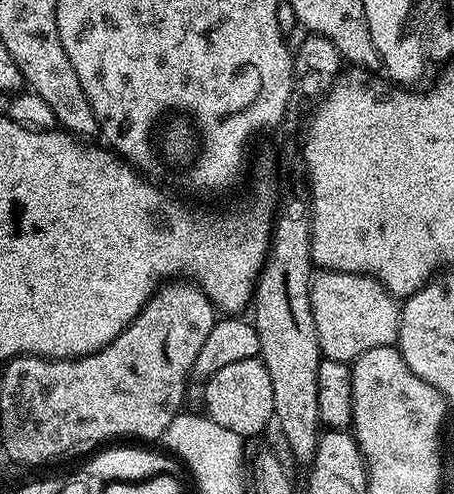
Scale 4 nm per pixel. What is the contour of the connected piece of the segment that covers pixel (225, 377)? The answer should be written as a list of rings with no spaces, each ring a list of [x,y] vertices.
[[[260,358],[231,362],[231,366],[215,370],[215,374],[204,381],[203,388],[204,411],[210,420],[219,422],[223,430],[231,430],[243,438],[249,438],[259,435],[273,420],[275,397],[271,391],[271,374],[267,374],[267,366]]]

